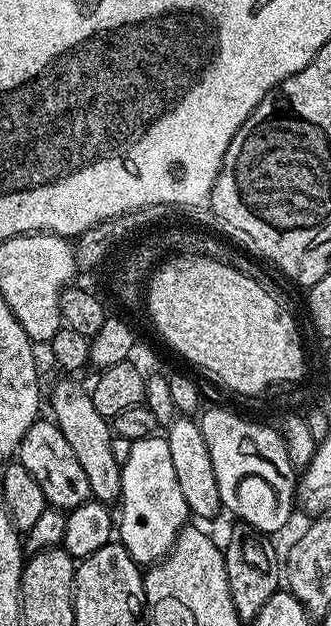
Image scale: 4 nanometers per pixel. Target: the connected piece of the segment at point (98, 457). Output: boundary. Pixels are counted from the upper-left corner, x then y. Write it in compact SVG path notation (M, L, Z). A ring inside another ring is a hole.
M63 377L59 384L51 391L51 411L53 422L65 433L65 441L73 453L77 453L77 461L81 461L81 469L85 469L85 477L89 480L89 489L92 496L99 502L108 505L114 504L121 493L121 464L117 457L113 457L112 424L101 413L97 413L97 405L93 405L88 388L74 383L74 378Z

